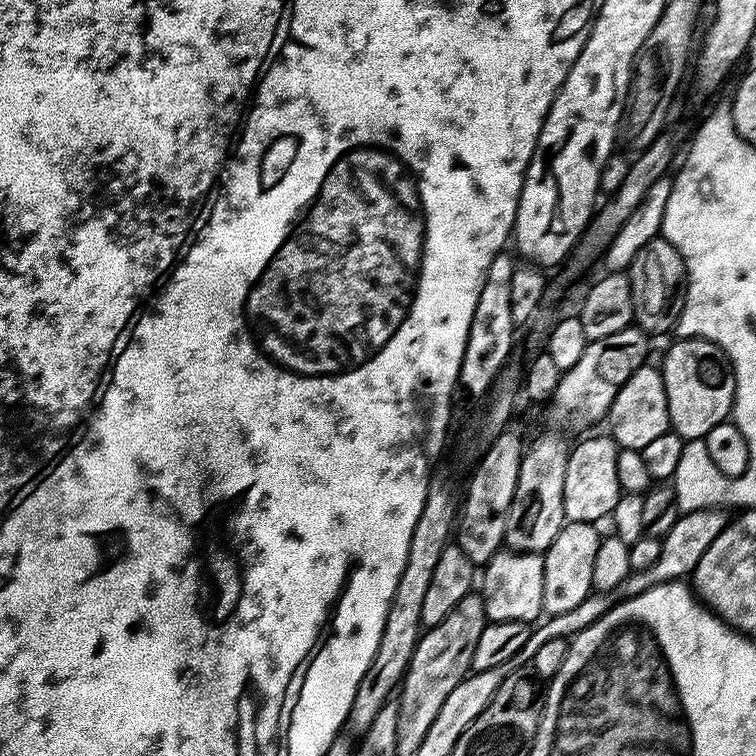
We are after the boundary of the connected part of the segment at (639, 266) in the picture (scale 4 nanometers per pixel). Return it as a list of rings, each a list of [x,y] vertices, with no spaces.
[[[658,235],[646,242],[646,246],[638,250],[638,254],[634,254],[626,275],[632,287],[632,319],[635,327],[647,332],[652,338],[662,335],[663,332],[671,333],[682,314],[684,295],[688,289],[688,271],[682,254],[678,254],[676,247],[664,239],[663,235]]]

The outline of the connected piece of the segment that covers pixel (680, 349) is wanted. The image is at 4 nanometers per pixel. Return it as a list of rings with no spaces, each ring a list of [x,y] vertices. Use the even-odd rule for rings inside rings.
[[[673,339],[668,353],[664,356],[662,371],[664,373],[664,386],[666,388],[666,402],[668,403],[668,418],[671,431],[683,436],[685,441],[699,441],[714,426],[725,423],[729,419],[736,393],[736,376],[732,373],[732,363],[718,345],[708,340],[682,340]]]

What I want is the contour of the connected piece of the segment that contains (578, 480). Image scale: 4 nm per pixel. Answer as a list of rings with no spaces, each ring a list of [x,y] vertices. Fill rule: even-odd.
[[[589,435],[580,445],[573,447],[568,453],[566,466],[566,486],[564,487],[564,518],[568,522],[582,522],[583,524],[596,524],[600,519],[611,517],[615,504],[622,495],[618,482],[618,445],[611,435]]]

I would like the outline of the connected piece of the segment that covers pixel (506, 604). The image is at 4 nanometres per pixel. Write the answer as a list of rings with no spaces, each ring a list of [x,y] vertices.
[[[501,550],[483,565],[484,577],[479,577],[478,592],[484,598],[485,614],[492,622],[522,622],[531,625],[541,619],[544,557],[538,552]]]

